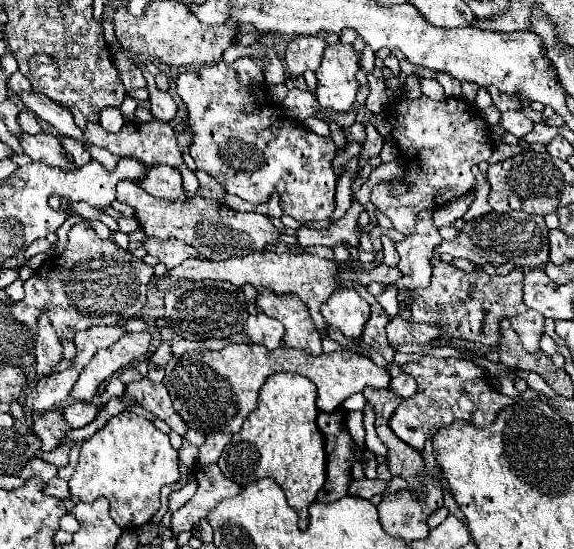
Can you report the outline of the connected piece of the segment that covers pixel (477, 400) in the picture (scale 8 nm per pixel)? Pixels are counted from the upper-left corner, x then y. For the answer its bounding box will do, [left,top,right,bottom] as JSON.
[389,356,515,450]

